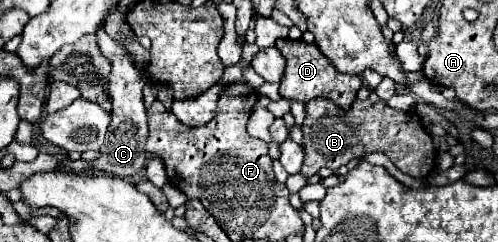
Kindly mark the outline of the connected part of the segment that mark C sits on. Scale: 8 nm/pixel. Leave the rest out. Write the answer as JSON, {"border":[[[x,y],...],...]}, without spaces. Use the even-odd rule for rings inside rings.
{"border":[[[103,27],[95,33],[97,35],[97,43],[101,53],[113,63],[111,67],[111,77],[109,77],[109,95],[111,95],[111,103],[113,103],[113,111],[111,111],[111,123],[109,123],[109,131],[105,137],[105,143],[101,145],[99,151],[99,159],[95,161],[67,161],[67,169],[69,171],[87,171],[87,169],[99,169],[117,177],[131,177],[135,173],[139,173],[145,167],[145,139],[149,133],[147,127],[147,113],[145,113],[145,105],[143,105],[143,85],[145,85],[145,75],[131,63],[127,51],[115,43],[105,31]]]}

